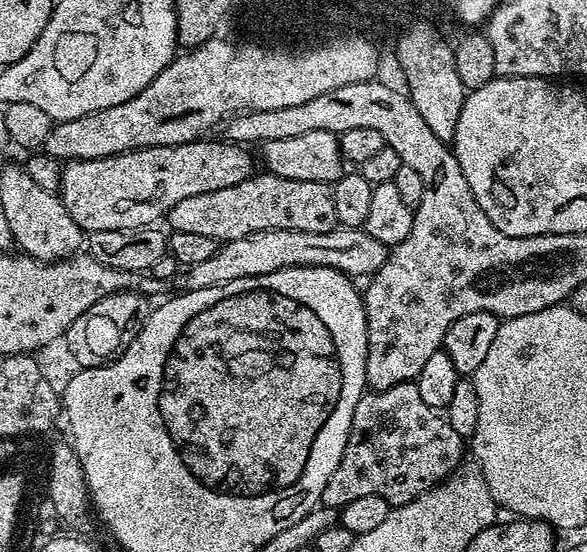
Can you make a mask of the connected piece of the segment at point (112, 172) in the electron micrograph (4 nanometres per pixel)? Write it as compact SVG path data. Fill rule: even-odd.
M200 139L180 145L162 145L148 149L134 149L121 155L88 161L69 161L63 165L61 196L63 206L73 215L73 223L82 227L84 234L118 229L145 229L162 222L168 211L177 207L181 199L205 195L209 191L221 191L233 187L256 172L250 148L222 139Z

